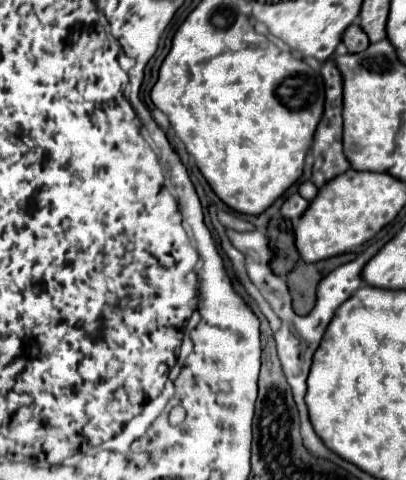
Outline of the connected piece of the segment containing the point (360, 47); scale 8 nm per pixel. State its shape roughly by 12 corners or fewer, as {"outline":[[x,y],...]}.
{"outline":[[355,24],[343,34],[351,54],[369,46],[367,34]]}

